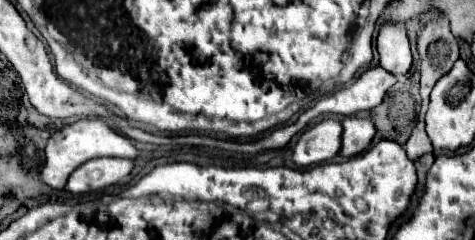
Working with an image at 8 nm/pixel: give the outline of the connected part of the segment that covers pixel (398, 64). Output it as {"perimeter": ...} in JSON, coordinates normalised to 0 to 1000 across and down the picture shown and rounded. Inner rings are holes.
{"perimeter":[[[804,104],[796,163],[796,221],[800,221],[800,271],[825,304],[829,321],[846,321],[859,304],[867,271],[859,146],[846,104]]]}

